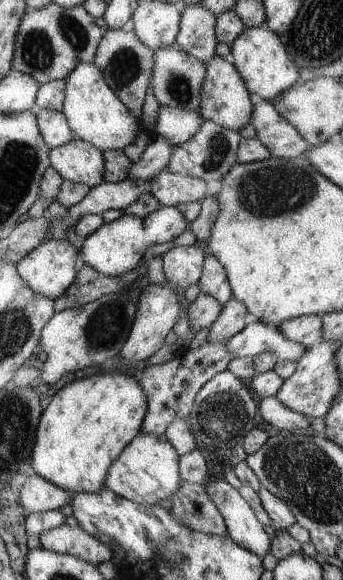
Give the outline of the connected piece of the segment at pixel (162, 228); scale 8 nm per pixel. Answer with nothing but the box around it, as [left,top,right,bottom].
[81,206,188,277]

